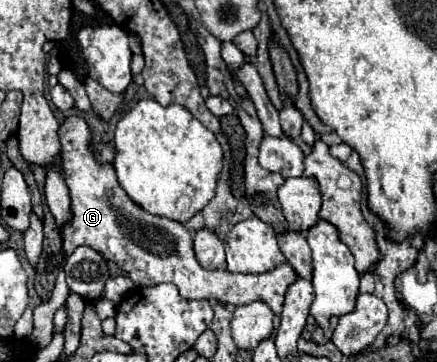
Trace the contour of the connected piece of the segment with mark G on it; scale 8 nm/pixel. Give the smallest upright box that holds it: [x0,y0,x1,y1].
[58,116,298,316]

